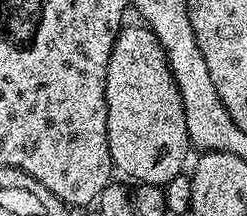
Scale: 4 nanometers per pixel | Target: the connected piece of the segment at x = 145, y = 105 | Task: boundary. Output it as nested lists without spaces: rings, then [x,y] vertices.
[[[125,26],[118,34],[114,49],[111,50],[110,64],[107,66],[106,102],[107,102],[107,138],[113,159],[114,169],[130,176],[137,184],[170,184],[176,176],[186,171],[185,159],[191,153],[187,118],[183,110],[183,98],[179,86],[173,77],[167,54],[148,26],[130,28]]]

